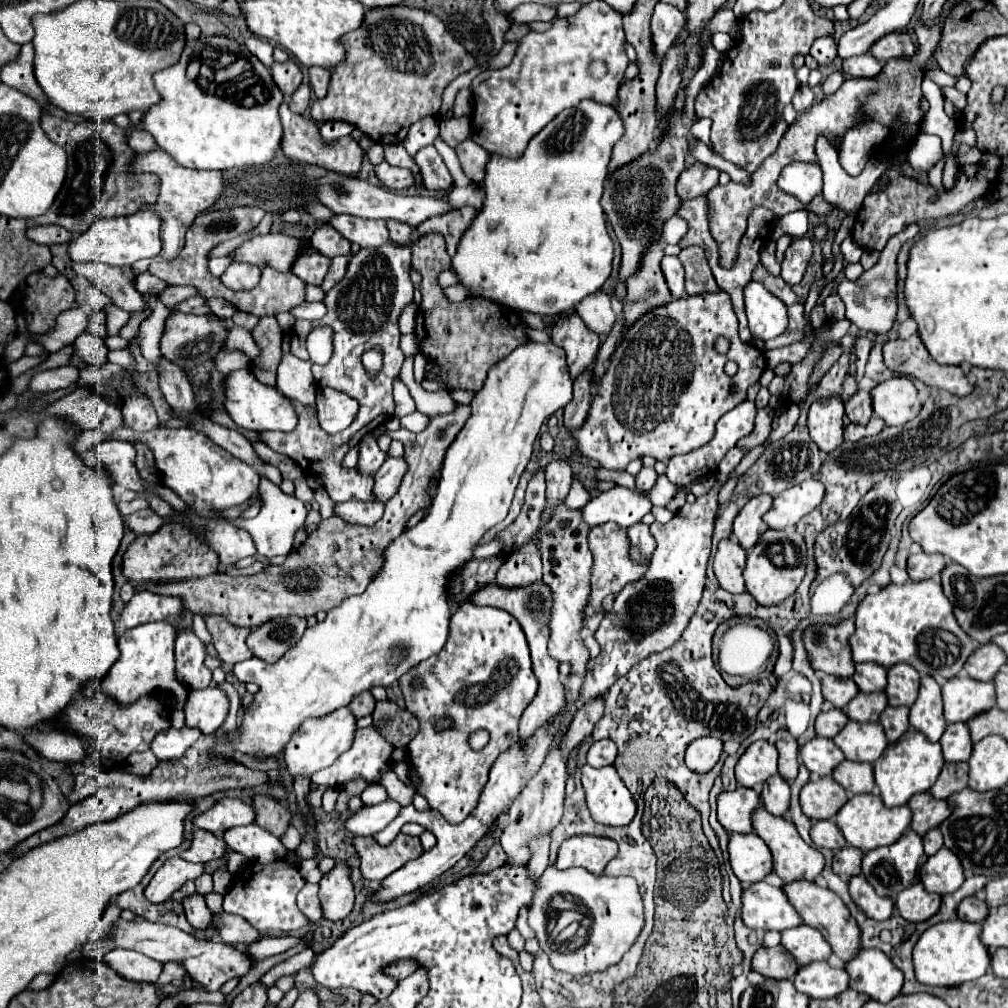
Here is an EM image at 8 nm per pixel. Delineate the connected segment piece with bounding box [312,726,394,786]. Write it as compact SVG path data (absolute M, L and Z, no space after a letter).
M374 726L358 728L352 748L346 750L344 754L340 754L332 766L314 772L312 782L316 786L342 786L342 784L352 782L352 780L364 780L366 784L378 784L382 774L392 768L392 764L390 764L392 762L392 750L394 750L394 746Z

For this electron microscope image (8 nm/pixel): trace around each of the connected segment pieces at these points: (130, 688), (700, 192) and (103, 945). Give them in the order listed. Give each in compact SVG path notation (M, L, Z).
M150 622L136 626L132 630L126 630L118 638L120 658L114 662L110 672L104 680L94 682L96 692L106 692L108 696L114 696L114 700L120 700L122 704L130 704L130 700L138 700L138 696L144 696L152 690L169 690L176 696L176 710L172 713L172 726L181 729L185 726L183 707L187 699L188 691L176 680L174 672L174 640L176 640L176 628L166 622Z
M696 162L694 166L690 166L688 170L684 170L680 174L676 192L678 192L680 200L684 200L684 202L704 196L704 194L708 194L708 190L712 190L718 184L718 176L720 176L720 170Z
M148 920L114 924L112 934L106 940L88 942L82 948L82 954L91 960L101 962L104 956L114 948L136 950L160 964L164 964L166 960L178 960L186 968L186 972L192 976L192 980L198 982L200 990L204 990L204 992L218 992L224 982L228 982L230 978L242 978L252 968L252 962L244 950L232 948L230 944L224 944L224 942L198 940L192 934L186 934L178 928L170 928L166 924L154 924Z

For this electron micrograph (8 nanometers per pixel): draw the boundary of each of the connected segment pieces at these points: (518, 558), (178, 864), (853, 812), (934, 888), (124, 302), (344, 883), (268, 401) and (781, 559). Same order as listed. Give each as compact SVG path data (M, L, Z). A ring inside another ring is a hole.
M526 544L522 552L508 556L496 574L496 584L502 588L522 588L542 578L542 560L538 560L538 546Z
M174 856L164 862L164 866L154 874L144 894L150 902L166 902L176 890L180 890L188 880L196 880L204 874L204 864L190 864L180 856Z
M858 794L846 802L846 806L836 814L836 824L842 830L846 842L864 852L894 844L910 826L912 812L910 808L886 808L878 794Z
M940 848L938 854L930 856L928 862L922 866L920 880L928 892L944 896L956 892L962 886L964 870L954 852L950 852L948 848Z
M72 262L72 270L78 276L86 276L96 288L100 288L106 296L110 296L118 308L122 308L126 312L144 308L142 294L138 294L132 284L132 280L136 276L132 266L114 268L114 266L108 266L102 262L92 262L92 264Z
M336 864L328 876L320 880L320 906L322 918L344 920L354 906L354 888L350 882L350 868Z
M234 370L224 378L224 410L236 422L236 426L246 430L282 430L290 432L296 428L296 412L286 396L282 396L276 388L260 384L250 370Z
M766 530L760 536L758 544L748 554L748 562L746 562L746 568L744 568L746 590L762 606L780 604L790 594L794 594L796 588L802 582L802 578L806 574L804 556L806 556L806 544L804 544L804 538L798 532L786 534L784 530Z

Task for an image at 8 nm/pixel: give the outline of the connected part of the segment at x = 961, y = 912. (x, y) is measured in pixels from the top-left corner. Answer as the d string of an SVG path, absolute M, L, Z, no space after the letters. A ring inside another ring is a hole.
M976 896L964 898L958 906L958 918L966 920L966 922L984 922L988 916L988 904Z

